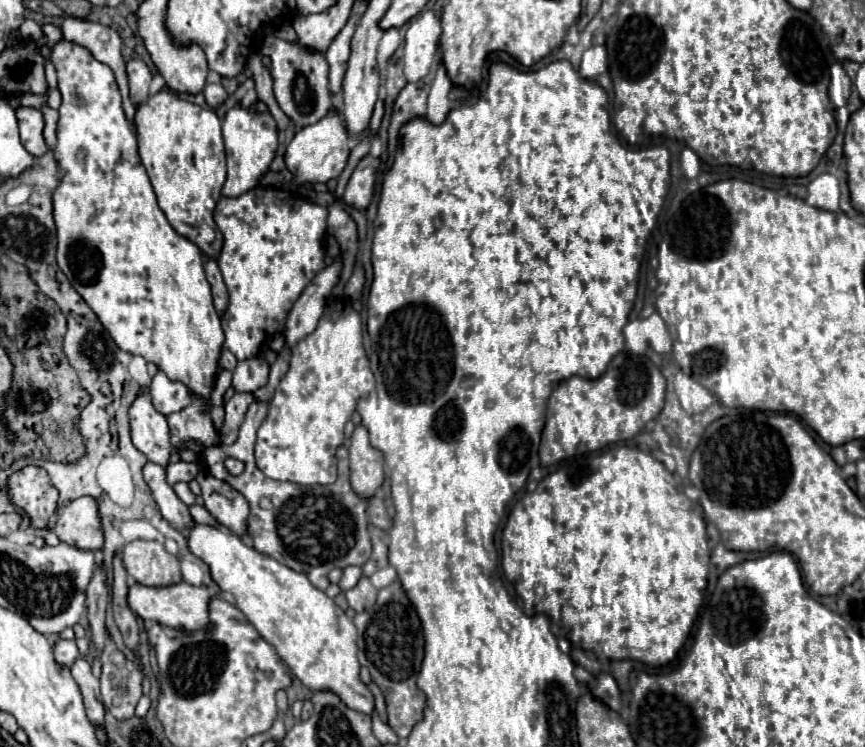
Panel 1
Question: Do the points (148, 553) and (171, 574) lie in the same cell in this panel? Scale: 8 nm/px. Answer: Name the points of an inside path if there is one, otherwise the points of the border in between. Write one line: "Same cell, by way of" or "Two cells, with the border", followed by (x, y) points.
Same cell, by way of (154, 545)

